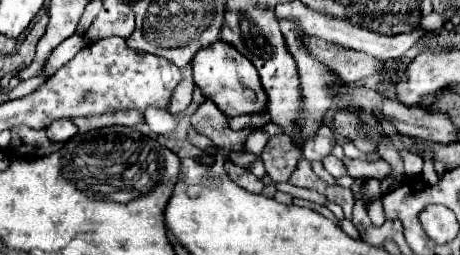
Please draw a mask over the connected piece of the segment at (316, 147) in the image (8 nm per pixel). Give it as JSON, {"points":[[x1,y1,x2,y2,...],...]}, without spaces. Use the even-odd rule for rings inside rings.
{"points":[[323,123,319,125,319,133,315,137,309,137,307,141,303,141,303,155,309,161,321,161,323,157,331,155,335,143,337,143,335,133,331,131,331,127]]}

